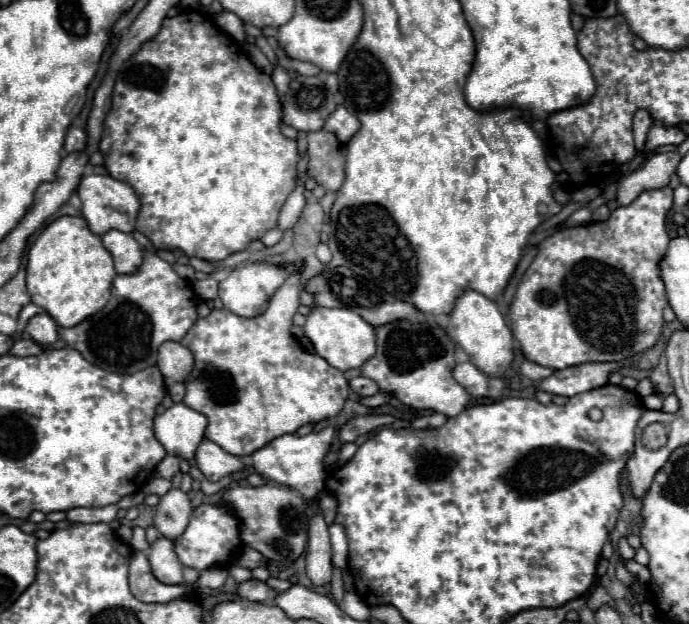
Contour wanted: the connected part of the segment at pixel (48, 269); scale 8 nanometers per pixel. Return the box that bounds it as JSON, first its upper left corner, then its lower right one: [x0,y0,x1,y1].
[27,215,117,327]

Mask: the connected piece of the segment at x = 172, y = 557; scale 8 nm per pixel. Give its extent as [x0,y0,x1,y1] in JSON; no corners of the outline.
[149,539,183,585]

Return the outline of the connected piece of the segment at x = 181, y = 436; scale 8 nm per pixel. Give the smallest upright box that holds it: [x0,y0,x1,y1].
[153,403,207,461]

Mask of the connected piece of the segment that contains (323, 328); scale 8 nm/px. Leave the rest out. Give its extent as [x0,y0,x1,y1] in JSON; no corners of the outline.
[303,307,375,371]

